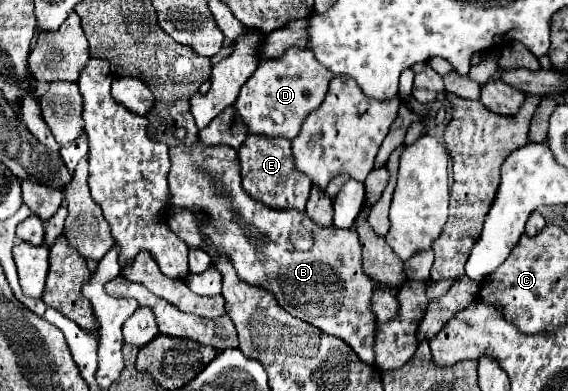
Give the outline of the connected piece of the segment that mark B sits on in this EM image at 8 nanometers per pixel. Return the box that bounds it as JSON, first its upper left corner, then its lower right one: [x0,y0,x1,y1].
[169,139,375,367]

